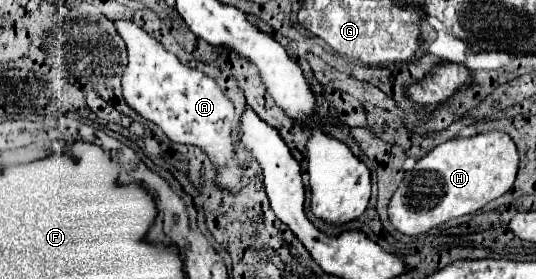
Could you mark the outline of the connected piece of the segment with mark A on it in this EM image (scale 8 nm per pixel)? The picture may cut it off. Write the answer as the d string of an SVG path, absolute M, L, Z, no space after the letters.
M116 20L114 24L116 24L116 30L124 38L126 48L128 48L128 66L124 70L124 76L122 76L124 100L140 116L144 116L146 120L158 124L172 142L200 146L212 158L212 162L218 166L216 182L220 186L224 186L224 188L238 190L240 188L240 166L238 166L238 162L234 158L234 148L232 148L232 138L230 138L232 120L234 120L234 106L232 106L232 102L224 96L224 92L218 88L218 84L212 78L208 78L208 76L200 74L198 70L192 70L190 66L182 64L174 54L166 52L154 38L150 38L136 24L132 24L128 20Z

